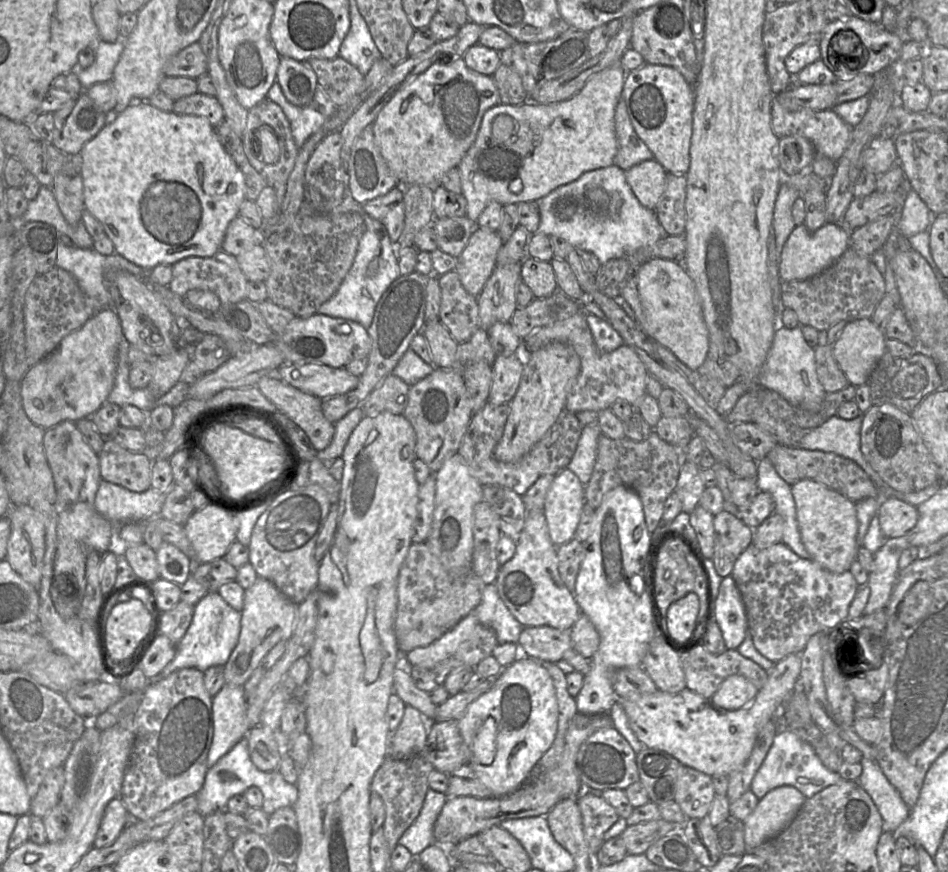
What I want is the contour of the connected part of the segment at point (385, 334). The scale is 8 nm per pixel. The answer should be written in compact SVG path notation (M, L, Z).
M416 271L400 276L388 287L380 298L367 329L372 341L371 351L367 358L367 367L359 377L357 387L345 394L329 397L322 402L325 418L335 424L356 407L362 407L365 400L382 380L392 373L402 356L410 347L411 340L425 326L425 307L429 276Z

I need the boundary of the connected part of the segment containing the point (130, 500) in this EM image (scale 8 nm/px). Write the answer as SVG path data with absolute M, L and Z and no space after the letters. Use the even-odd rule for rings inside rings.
M101 479L94 507L115 525L145 522L160 514L165 498L166 493L152 487L143 492L134 492Z

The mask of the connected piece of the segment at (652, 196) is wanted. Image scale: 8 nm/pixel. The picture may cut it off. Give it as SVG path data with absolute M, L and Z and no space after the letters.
M654 159L641 162L625 171L626 181L640 204L655 210L664 193L666 170Z

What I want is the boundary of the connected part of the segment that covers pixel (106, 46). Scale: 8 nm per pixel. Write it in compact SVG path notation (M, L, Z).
M99 39L95 44L96 59L88 68L76 68L76 73L83 87L88 89L95 83L111 81L115 66L124 50L124 40L106 42Z

